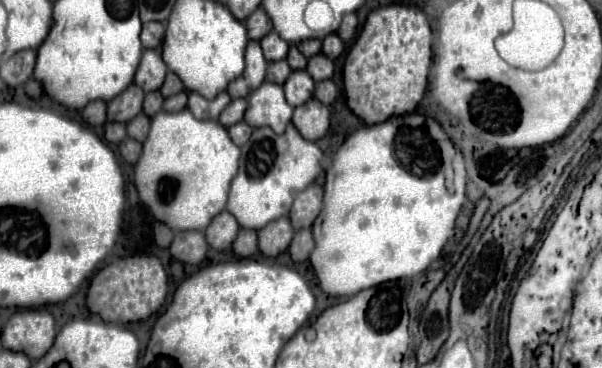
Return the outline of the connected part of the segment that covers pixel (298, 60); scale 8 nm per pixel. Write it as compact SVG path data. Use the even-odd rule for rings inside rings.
M291 44L291 50L287 54L287 64L291 66L291 70L303 70L307 66L307 58L297 50L295 44Z

